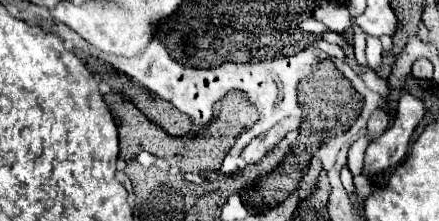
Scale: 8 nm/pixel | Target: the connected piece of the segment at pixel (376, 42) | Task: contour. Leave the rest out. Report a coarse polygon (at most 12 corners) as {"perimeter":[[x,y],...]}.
{"perimeter":[[367,36],[365,55],[370,68],[381,66],[383,48],[378,37]]}

